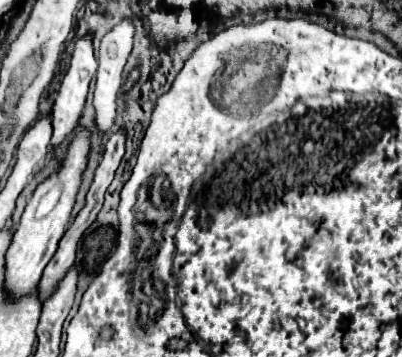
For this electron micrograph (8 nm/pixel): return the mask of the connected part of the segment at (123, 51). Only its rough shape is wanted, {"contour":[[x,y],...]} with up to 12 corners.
{"contour":[[121,19],[99,45],[95,111],[99,129],[115,119],[121,73],[135,25]]}

